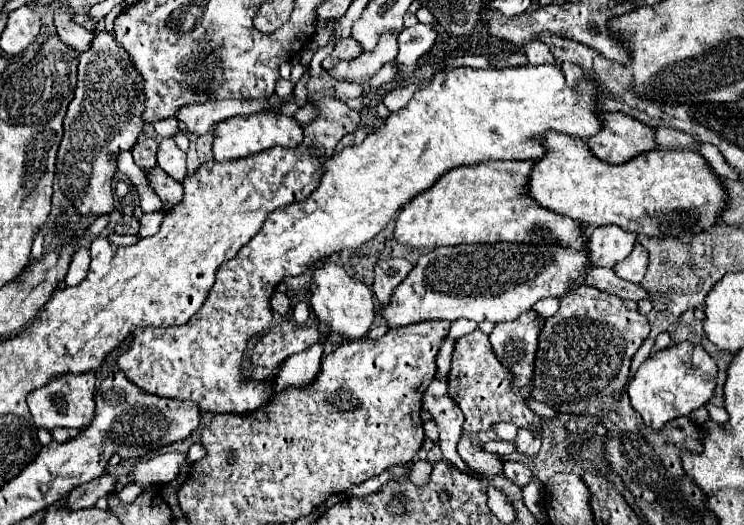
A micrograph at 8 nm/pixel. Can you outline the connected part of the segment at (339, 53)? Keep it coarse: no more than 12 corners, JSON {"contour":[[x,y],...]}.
{"contour":[[353,37],[341,39],[333,53],[321,65],[357,59],[363,53]]}

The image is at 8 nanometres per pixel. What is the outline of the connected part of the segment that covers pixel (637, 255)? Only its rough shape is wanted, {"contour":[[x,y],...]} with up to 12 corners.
{"contour":[[637,241],[631,255],[615,267],[619,277],[639,283],[649,253]]}

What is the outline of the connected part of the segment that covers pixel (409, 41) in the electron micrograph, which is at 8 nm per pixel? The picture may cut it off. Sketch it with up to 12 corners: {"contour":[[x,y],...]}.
{"contour":[[417,23],[397,37],[395,79],[413,75],[437,29]]}

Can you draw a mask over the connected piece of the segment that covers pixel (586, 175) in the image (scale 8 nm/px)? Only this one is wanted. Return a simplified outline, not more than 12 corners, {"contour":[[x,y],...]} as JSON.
{"contour":[[549,131],[529,193],[591,227],[657,239],[723,223],[697,151],[607,165]]}

